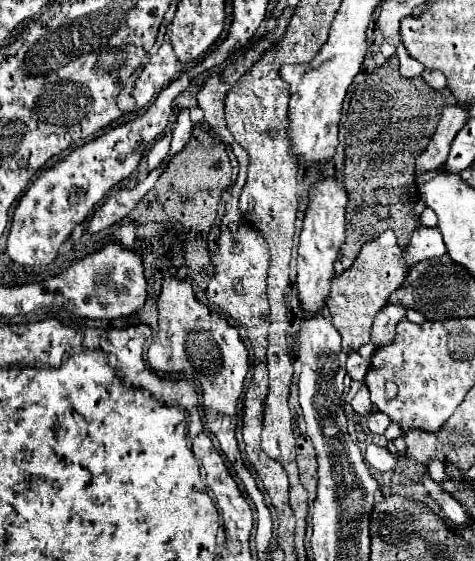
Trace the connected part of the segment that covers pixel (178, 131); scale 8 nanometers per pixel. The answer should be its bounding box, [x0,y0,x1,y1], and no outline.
[169,109,191,155]

